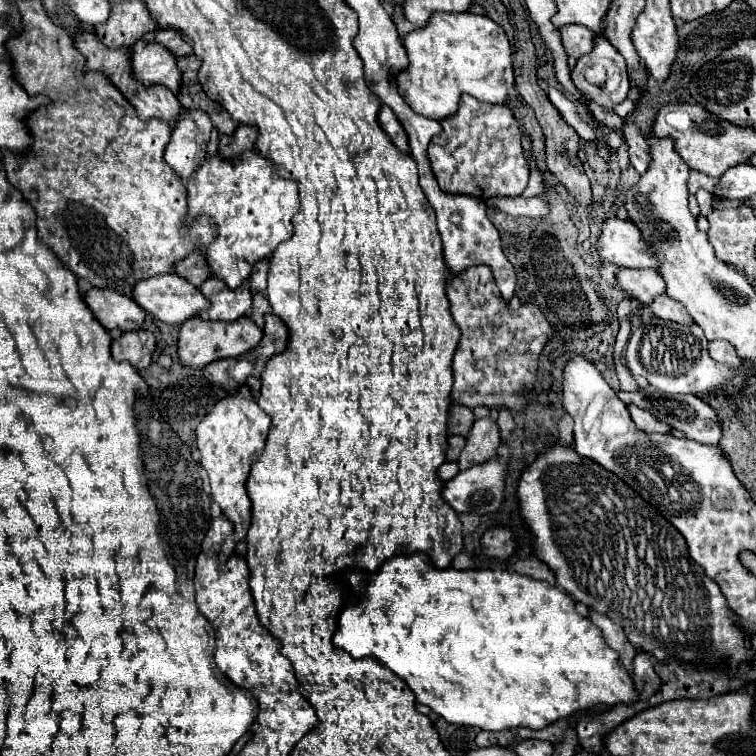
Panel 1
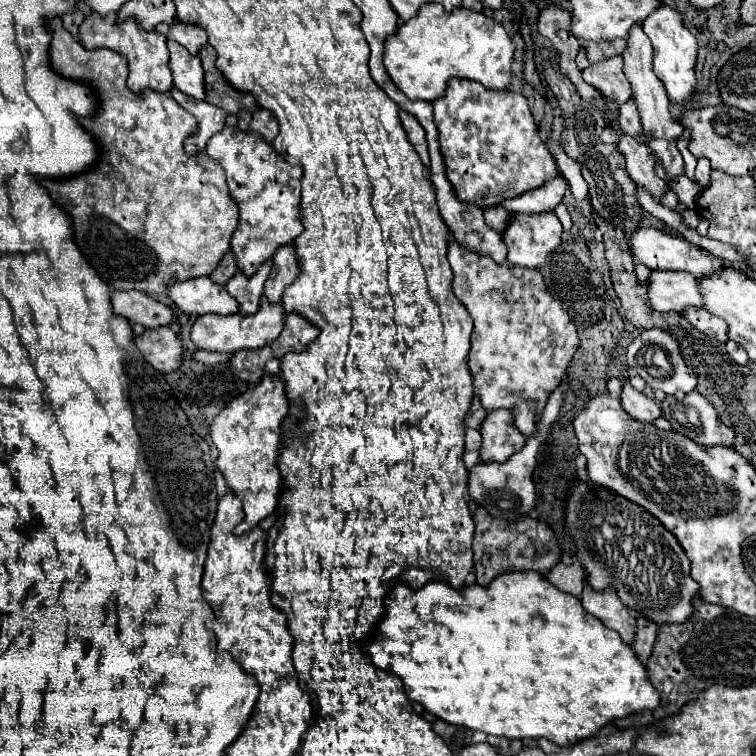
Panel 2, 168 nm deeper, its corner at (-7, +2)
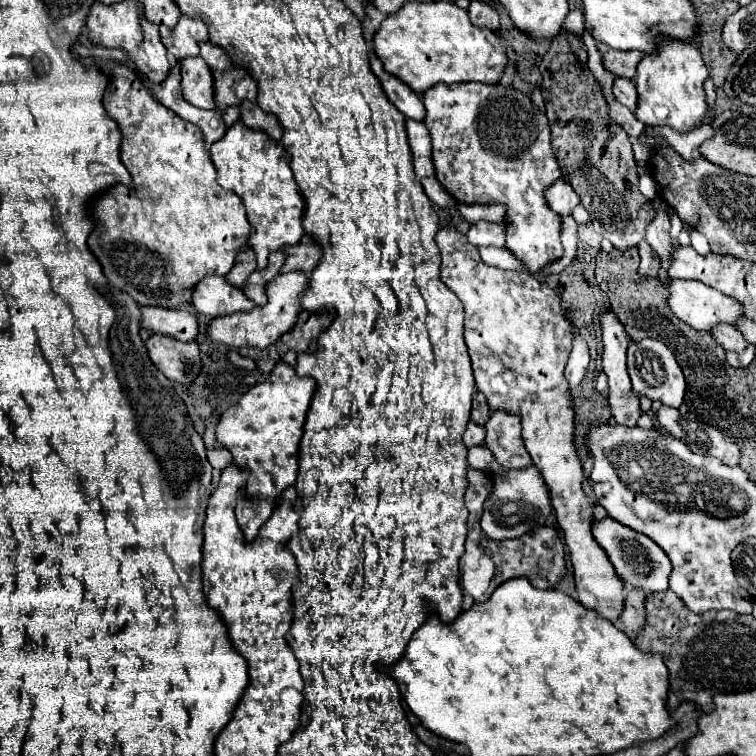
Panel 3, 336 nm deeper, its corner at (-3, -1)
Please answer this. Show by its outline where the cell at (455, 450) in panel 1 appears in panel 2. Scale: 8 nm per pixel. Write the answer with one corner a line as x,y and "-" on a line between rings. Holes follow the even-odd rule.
467,430
465,432
465,450
479,450
479,446
481,446
479,430

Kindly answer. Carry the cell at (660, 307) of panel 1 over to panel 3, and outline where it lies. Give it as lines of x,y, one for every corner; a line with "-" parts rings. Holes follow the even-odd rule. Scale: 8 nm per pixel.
719,325
711,331
713,339
725,349
725,351
745,351
745,347
749,347
749,341
743,339
741,331
737,331
731,325

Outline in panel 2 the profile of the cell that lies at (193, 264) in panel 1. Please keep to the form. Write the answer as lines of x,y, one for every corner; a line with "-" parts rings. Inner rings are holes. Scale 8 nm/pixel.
227,252
227,254
221,258
221,262
217,264
217,268
209,274
209,278
211,278
215,284
221,284
221,286
223,286
235,272
237,272
237,264
235,264
231,252

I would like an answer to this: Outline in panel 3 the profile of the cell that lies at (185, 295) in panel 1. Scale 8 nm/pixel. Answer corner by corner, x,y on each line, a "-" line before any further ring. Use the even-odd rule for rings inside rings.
205,277
193,289
191,305
199,313
207,313
211,317
231,315
235,311
251,311
257,307
239,287
231,285
225,277

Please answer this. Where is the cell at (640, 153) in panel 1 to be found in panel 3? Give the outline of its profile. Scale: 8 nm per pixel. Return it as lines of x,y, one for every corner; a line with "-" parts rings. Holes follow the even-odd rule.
617,77
615,85
613,85
613,93
615,93
617,101
627,105
631,111
637,109
637,91
635,91
635,83
631,79

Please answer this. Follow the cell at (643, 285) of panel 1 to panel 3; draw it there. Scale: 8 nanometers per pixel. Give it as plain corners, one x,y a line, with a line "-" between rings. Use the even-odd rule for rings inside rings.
671,279
669,281
669,307
671,311
685,321
687,325
691,325
697,331
711,331
713,327
717,327
719,323
727,323
727,325
735,325
737,319
743,317
741,311
741,303
735,303
733,297
727,297
723,293
719,293
717,289
705,287
699,281
683,281
683,279

